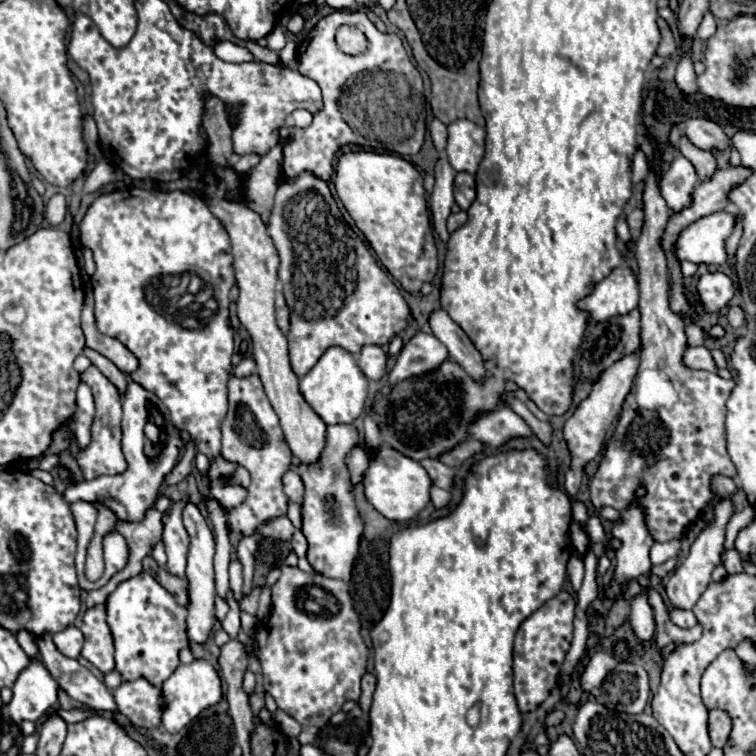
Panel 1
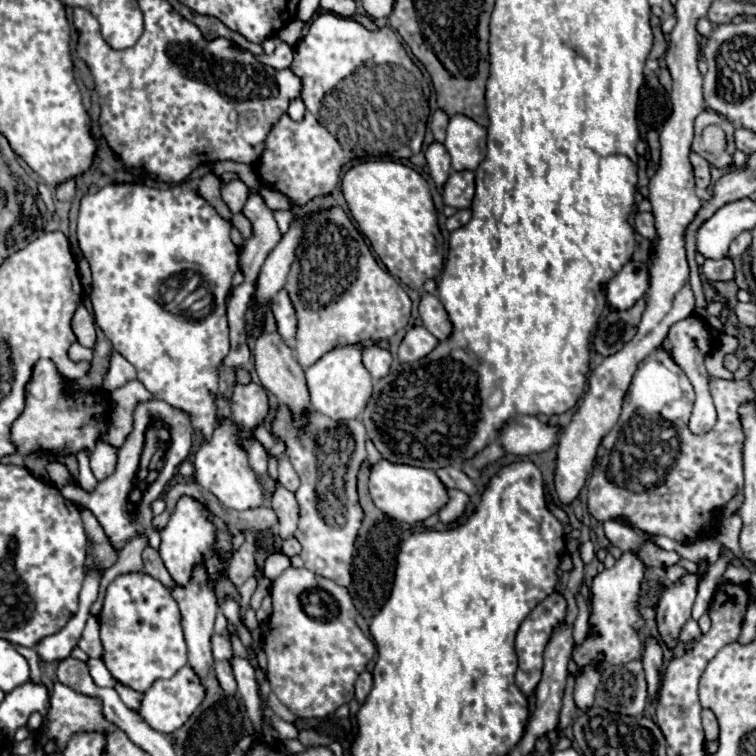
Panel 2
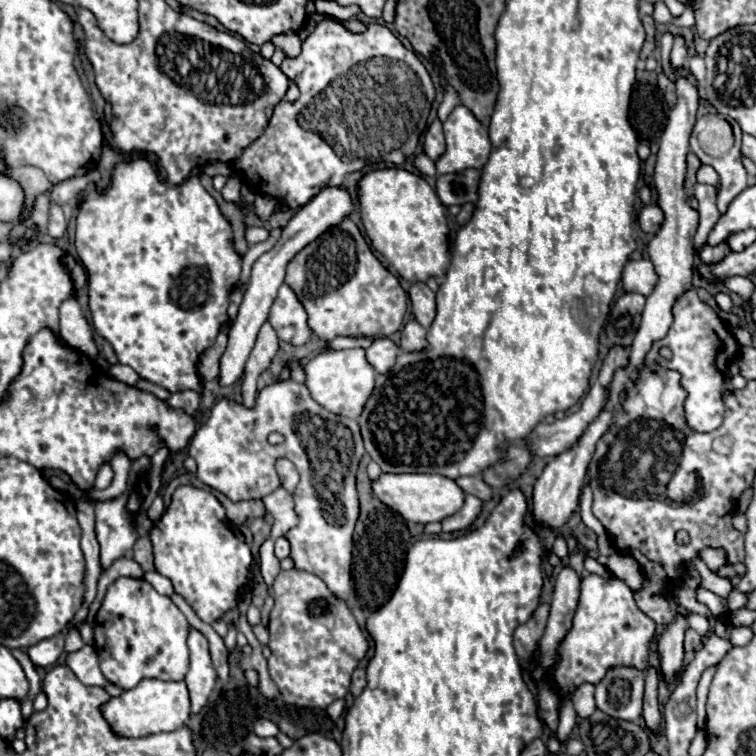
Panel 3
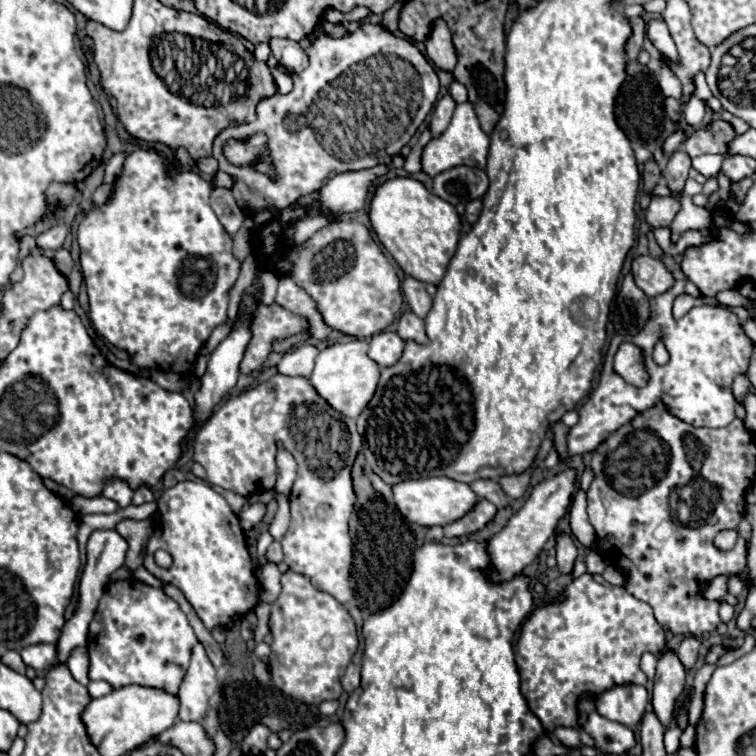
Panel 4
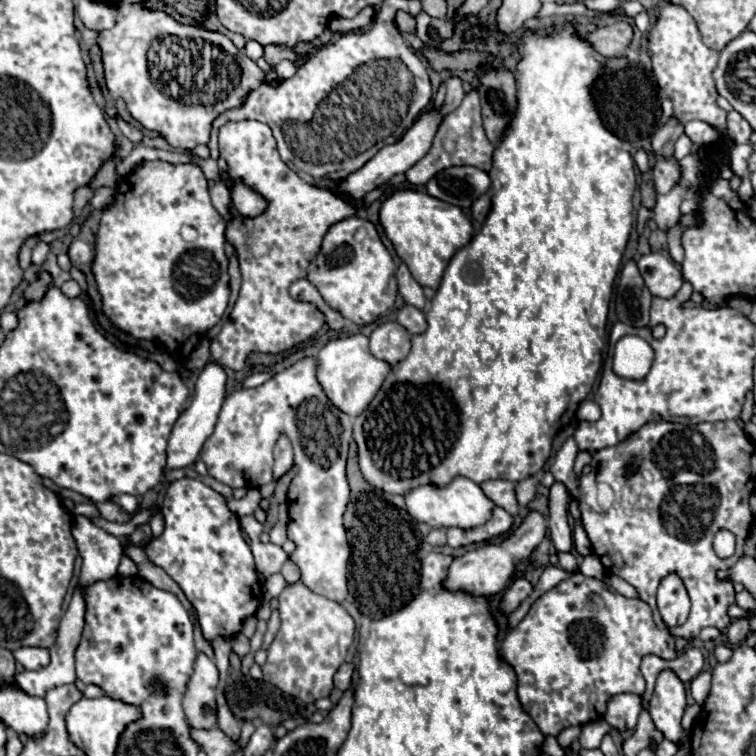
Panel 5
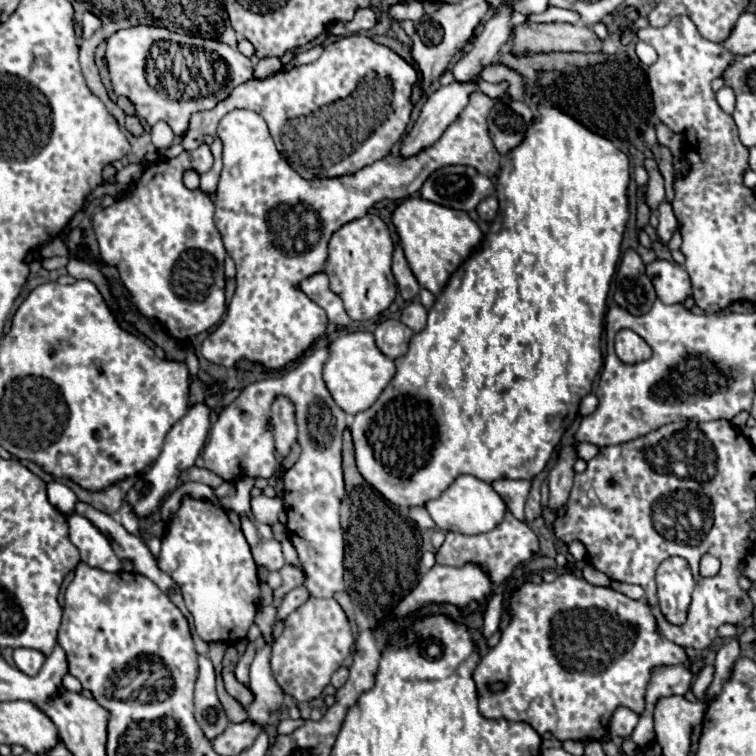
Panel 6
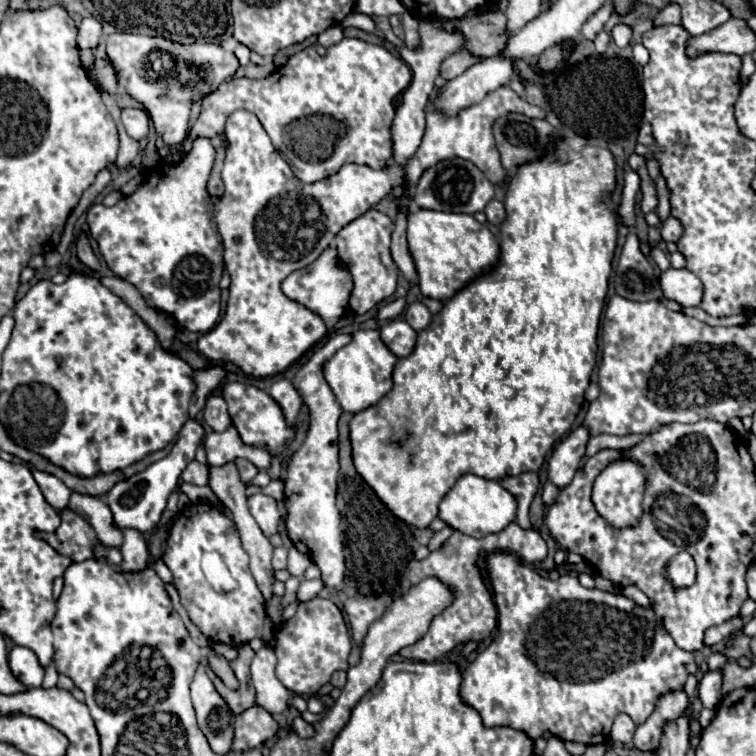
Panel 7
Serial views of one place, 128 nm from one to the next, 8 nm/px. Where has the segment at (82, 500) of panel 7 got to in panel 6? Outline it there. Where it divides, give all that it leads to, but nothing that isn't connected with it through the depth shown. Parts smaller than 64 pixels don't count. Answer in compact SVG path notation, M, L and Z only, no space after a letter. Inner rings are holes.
M78 502L76 504L76 514L80 514L80 516L86 516L98 530L102 530L110 540L112 540L112 548L114 548L114 552L116 552L116 556L120 558L120 562L124 562L124 560L128 560L128 562L132 562L132 566L134 566L134 572L138 572L138 574L142 574L142 576L146 576L146 578L150 578L154 584L158 584L158 588L162 590L162 592L166 592L168 596L170 596L170 600L182 610L182 614L192 622L192 614L190 614L190 610L186 608L186 604L184 604L184 598L182 598L182 592L180 592L180 588L178 588L178 584L168 576L168 574L164 574L160 568L158 568L158 564L156 564L156 560L154 560L154 556L152 556L152 552L148 550L148 546L136 536L136 534L130 534L120 522L116 522L112 516L108 516L108 514L104 514L104 512L100 512L100 510L96 510L96 508L92 508L90 504L84 504L84 502Z

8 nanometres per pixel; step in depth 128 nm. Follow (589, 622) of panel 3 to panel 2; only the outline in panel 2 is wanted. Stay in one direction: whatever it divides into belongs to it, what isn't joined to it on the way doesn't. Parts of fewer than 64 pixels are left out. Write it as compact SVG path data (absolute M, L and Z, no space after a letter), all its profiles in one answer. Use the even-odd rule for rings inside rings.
M626 550L618 560L616 566L598 574L592 580L592 614L590 624L598 632L596 638L586 638L586 642L574 652L574 662L578 668L584 668L594 662L596 654L602 652L606 664L628 664L642 656L642 642L638 636L638 628L642 626L642 618L638 614L638 592L644 580L646 564L634 550Z

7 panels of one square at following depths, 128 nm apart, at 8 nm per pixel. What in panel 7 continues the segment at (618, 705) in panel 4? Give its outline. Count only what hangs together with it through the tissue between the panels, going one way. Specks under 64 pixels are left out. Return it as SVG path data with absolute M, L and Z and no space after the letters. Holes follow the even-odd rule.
M618 714L616 720L614 720L614 726L612 726L612 734L610 734L610 738L612 738L614 742L628 744L628 742L632 742L634 730L636 730L636 724L632 722L632 718L630 718L628 714Z

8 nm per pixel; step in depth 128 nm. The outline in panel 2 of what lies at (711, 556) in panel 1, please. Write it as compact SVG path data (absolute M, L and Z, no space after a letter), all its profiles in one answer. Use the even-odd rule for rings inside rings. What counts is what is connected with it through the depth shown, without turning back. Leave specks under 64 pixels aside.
M700 560L698 572L686 572L684 576L680 576L678 582L666 584L664 594L658 602L658 630L668 646L674 646L680 628L690 618L698 594L698 584L706 570L708 562Z

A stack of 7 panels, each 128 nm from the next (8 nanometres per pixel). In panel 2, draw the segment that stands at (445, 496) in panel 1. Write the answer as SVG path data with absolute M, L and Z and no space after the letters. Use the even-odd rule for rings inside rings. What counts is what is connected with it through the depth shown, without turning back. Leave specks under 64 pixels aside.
M448 490L448 502L440 508L438 516L444 524L450 524L454 522L466 508L466 502L468 502L468 496L460 490Z

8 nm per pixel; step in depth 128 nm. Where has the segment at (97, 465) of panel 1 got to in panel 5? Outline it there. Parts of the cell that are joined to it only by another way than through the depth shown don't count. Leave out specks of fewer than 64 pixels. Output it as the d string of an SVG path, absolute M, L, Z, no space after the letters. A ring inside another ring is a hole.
M118 494L118 496L112 496L110 500L116 502L120 508L124 508L124 512L128 512L128 514L134 514L134 512L136 512L138 500L136 500L136 496L132 496L132 494Z

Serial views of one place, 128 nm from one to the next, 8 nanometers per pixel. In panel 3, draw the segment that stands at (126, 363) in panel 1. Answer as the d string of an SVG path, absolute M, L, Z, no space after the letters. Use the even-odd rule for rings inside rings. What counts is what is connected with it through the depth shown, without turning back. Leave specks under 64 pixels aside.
M68 298L60 306L60 334L68 346L80 350L87 356L91 356L91 353L97 349L90 324L76 298ZM114 364L114 366L110 366L108 368L108 376L114 378L116 382L124 382L128 386L134 386L140 380L140 376L130 366L126 366L126 364Z

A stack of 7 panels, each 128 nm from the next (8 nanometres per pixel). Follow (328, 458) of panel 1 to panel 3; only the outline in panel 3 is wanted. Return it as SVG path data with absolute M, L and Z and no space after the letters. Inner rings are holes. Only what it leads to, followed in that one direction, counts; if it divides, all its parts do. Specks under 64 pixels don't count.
M280 380L272 386L266 386L260 390L256 398L256 406L252 410L246 410L242 404L236 404L232 400L220 400L212 412L208 422L196 432L188 446L188 454L198 464L198 480L212 490L218 490L226 494L232 502L242 500L258 500L268 496L272 490L276 490L278 474L274 470L274 462L278 458L288 458L296 464L300 472L300 484L294 490L294 502L296 502L296 514L300 518L298 526L288 530L286 538L292 546L292 558L296 562L296 568L314 572L320 576L328 588L342 600L348 598L352 590L352 578L350 578L350 566L352 566L352 534L358 520L358 494L356 494L356 468L364 454L364 448L360 446L360 426L356 420L346 420L342 416L330 414L324 410L318 402L312 400L308 388L294 380ZM272 432L280 432L284 436L282 444L270 444L268 436Z

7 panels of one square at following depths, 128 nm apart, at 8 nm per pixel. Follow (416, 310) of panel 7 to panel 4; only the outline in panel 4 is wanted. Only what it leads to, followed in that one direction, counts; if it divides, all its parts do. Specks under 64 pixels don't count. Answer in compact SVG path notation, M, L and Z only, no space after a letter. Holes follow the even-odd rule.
M404 312L398 320L398 336L402 340L414 340L418 344L424 344L426 332L424 332L424 320L420 320L414 312Z

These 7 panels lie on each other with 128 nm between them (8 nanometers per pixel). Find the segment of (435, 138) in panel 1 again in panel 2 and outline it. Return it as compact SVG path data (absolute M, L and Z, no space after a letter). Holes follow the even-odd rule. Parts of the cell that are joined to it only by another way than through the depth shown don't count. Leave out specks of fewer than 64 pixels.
M436 110L434 116L432 116L432 134L434 134L436 142L440 142L440 144L444 144L448 120L450 120L450 118L448 118L444 112L440 112L440 110Z

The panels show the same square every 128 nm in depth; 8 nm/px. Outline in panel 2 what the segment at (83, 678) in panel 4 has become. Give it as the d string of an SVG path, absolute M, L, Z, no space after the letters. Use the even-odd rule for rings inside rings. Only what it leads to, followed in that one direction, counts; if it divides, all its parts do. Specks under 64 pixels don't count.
M88 660L88 668L90 668L90 674L92 674L92 678L94 678L94 682L98 684L98 686L102 686L102 688L112 688L114 684L116 684L116 680L114 680L114 676L108 672L108 668L106 668L106 664L102 662L102 660Z

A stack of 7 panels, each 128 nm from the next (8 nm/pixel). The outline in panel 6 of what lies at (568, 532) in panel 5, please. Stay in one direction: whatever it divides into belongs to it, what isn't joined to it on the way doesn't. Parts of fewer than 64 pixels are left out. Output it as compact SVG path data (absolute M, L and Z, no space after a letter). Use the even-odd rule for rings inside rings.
M566 446L562 450L560 462L548 474L548 484L550 484L548 508L552 508L552 510L560 510L568 502L570 488L572 488L572 478L574 478L574 468L572 468L574 460L576 460L574 448Z

